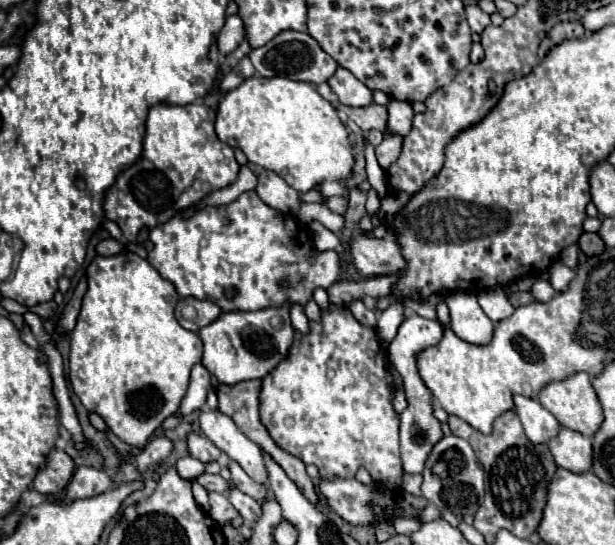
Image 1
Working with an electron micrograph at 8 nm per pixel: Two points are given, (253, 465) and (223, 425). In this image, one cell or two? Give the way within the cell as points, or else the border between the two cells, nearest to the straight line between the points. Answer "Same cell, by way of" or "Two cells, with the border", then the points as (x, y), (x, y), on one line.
Same cell, by way of (254, 462)

